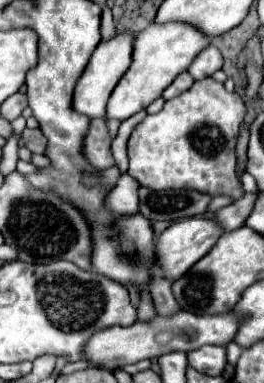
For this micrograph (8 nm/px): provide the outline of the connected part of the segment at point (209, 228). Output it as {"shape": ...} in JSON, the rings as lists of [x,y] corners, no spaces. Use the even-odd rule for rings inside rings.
{"shape":[[[183,218],[179,222],[173,222],[159,238],[157,238],[157,254],[159,254],[159,264],[163,266],[165,278],[179,280],[199,258],[203,258],[219,240],[223,234],[219,222],[215,218]]]}

